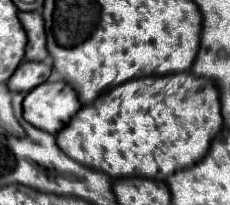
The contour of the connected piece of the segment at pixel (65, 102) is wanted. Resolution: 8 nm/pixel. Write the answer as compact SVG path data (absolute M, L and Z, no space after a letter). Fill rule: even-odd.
M44 82L24 98L24 118L50 134L60 132L82 108L74 88L66 82Z

